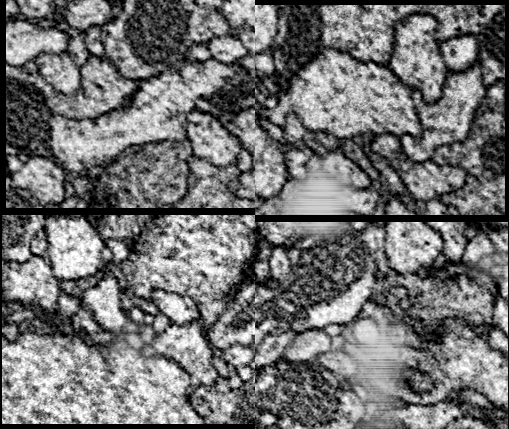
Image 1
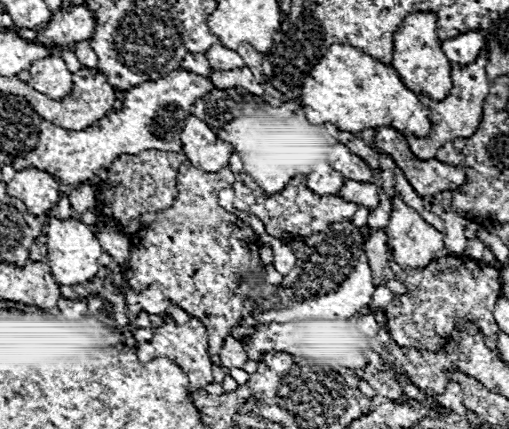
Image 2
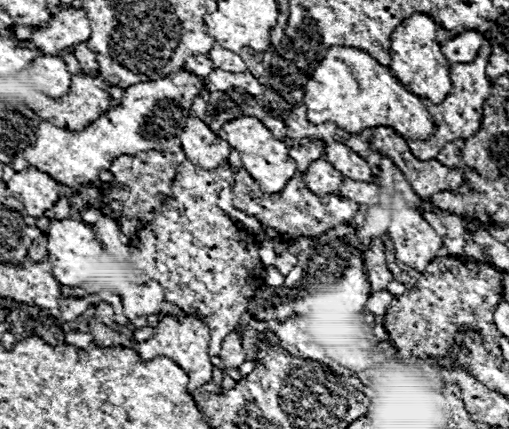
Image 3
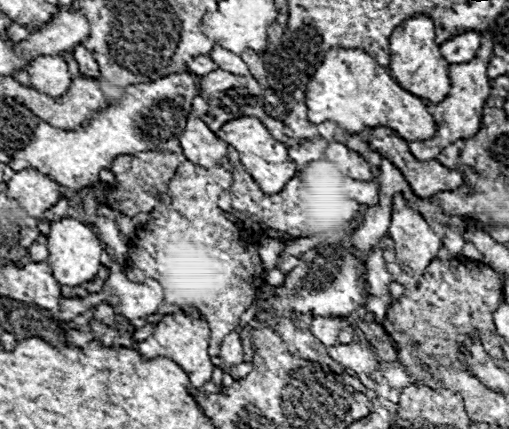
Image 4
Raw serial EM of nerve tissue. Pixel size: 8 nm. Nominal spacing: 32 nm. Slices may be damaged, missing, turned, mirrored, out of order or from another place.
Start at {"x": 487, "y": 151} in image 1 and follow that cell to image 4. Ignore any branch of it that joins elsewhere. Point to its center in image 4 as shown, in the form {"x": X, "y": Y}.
{"x": 496, "y": 181}

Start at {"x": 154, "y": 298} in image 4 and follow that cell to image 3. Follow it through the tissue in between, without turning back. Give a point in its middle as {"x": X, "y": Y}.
{"x": 149, "y": 300}

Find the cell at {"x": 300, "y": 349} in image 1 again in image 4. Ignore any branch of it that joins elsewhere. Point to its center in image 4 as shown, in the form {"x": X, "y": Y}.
{"x": 326, "y": 329}

